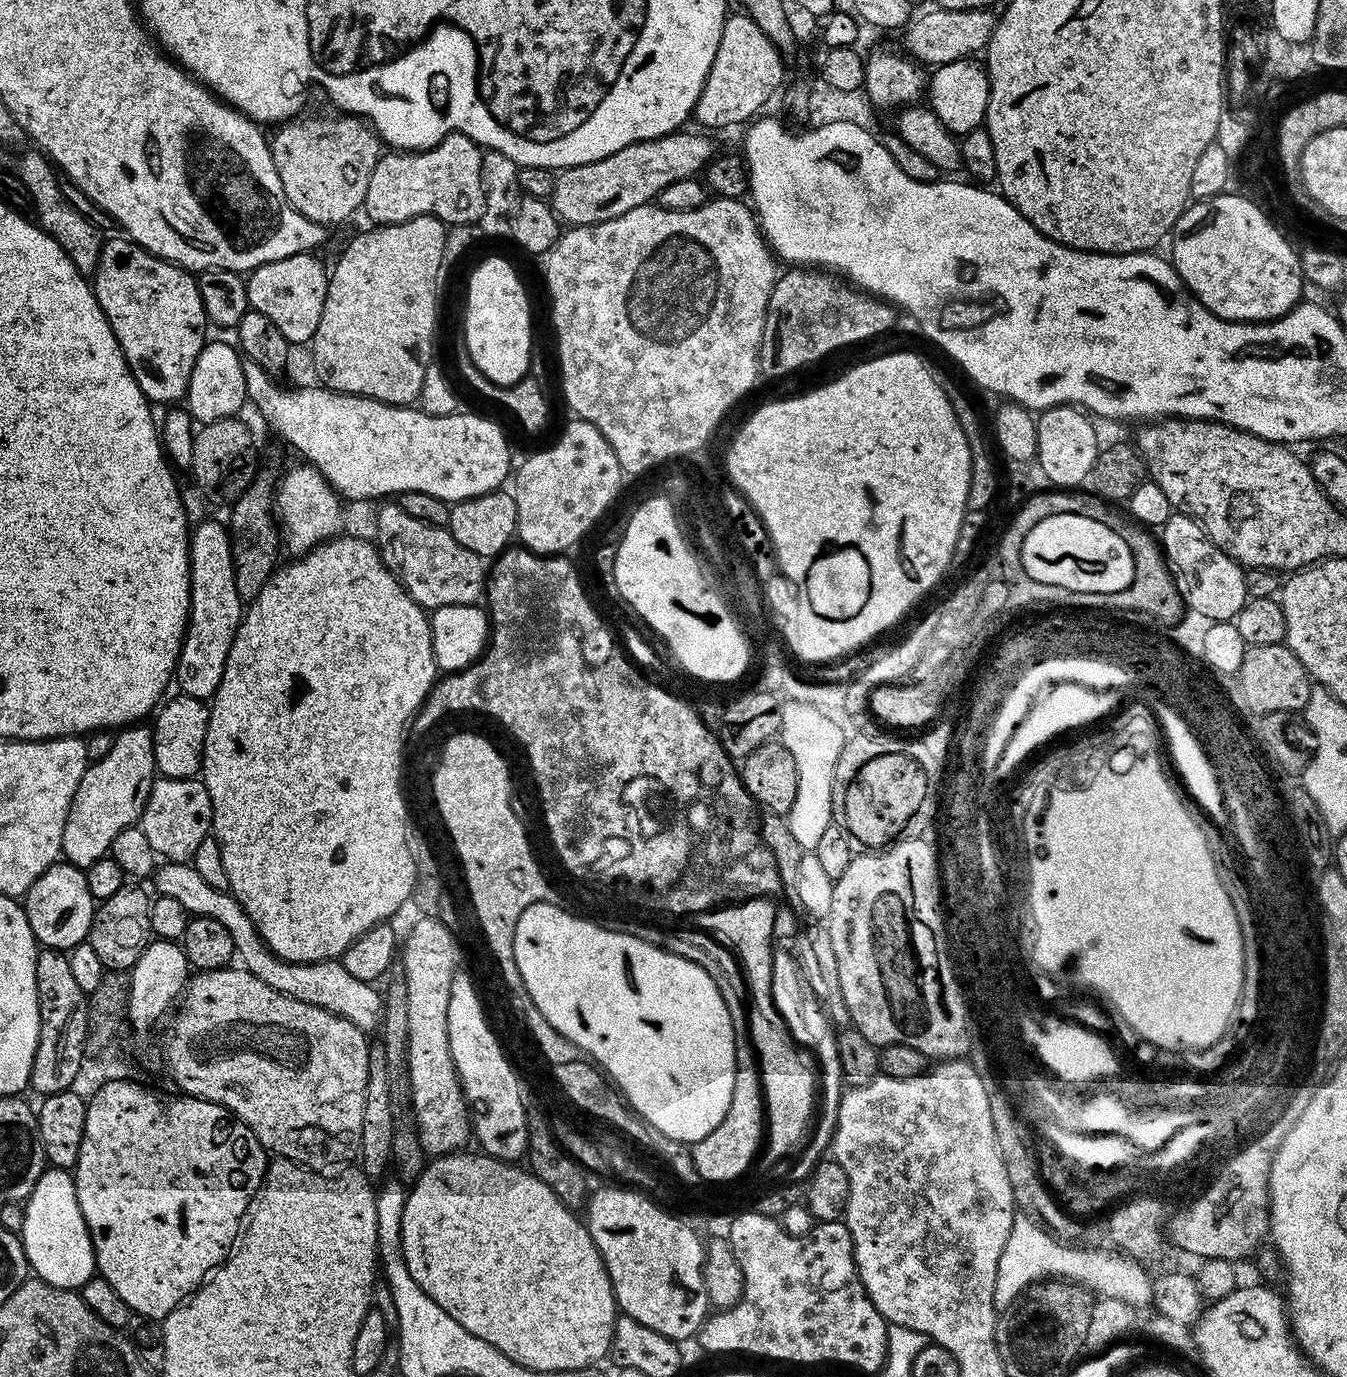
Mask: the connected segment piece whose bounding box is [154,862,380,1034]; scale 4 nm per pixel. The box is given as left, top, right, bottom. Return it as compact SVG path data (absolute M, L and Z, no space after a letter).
M164 862L154 873L156 892L166 898L178 898L178 903L192 916L214 918L214 922L222 922L230 934L230 942L234 942L234 950L239 963L254 978L262 978L266 986L274 986L282 994L290 998L298 998L298 1002L306 1002L310 1006L318 1006L322 1010L332 1012L335 1016L346 1018L354 1022L365 1034L380 1024L380 996L375 992L372 984L362 982L346 970L346 966L339 959L319 960L313 964L291 964L289 960L278 958L266 946L264 939L258 934L254 922L242 910L242 906L232 895L231 891L214 890L203 880L198 870L192 868L188 862Z

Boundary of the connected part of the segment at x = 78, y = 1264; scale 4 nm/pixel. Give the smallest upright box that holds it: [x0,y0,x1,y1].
[23,1167,97,1290]

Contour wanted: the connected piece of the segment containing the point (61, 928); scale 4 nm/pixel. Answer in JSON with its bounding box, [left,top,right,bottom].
[22,862,97,950]

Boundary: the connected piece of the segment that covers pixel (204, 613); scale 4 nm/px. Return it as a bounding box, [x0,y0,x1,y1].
[174,520,242,702]

